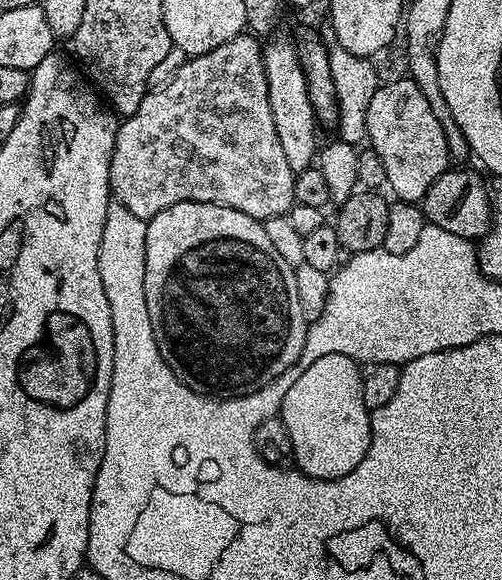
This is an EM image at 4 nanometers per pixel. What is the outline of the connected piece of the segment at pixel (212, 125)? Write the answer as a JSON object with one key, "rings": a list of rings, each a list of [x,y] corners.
{"rings":[[[243,33],[232,37],[232,41],[224,41],[224,45],[216,45],[203,55],[192,55],[174,72],[174,76],[165,83],[147,90],[144,101],[140,101],[140,109],[134,115],[127,115],[118,124],[116,145],[112,149],[110,162],[110,189],[113,198],[128,209],[128,213],[136,213],[136,217],[149,220],[156,217],[164,209],[177,203],[215,203],[236,209],[240,213],[248,213],[248,217],[265,221],[281,215],[289,216],[294,206],[294,177],[292,165],[288,165],[288,157],[284,157],[284,148],[280,146],[280,137],[276,137],[276,125],[272,105],[268,105],[268,81],[264,73],[262,60],[262,43],[253,34]]]}

